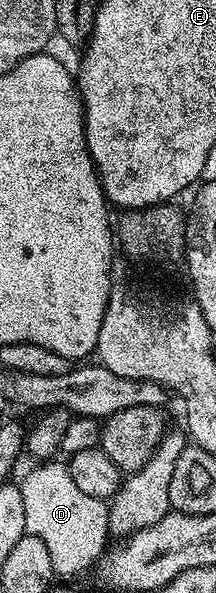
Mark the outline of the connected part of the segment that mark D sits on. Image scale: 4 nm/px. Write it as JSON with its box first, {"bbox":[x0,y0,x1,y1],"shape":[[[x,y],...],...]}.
{"bbox":[19,459,109,575],"shape":[[[48,459],[37,469],[32,469],[19,482],[21,505],[25,512],[25,527],[31,536],[46,543],[50,551],[50,563],[53,574],[68,575],[90,570],[100,560],[101,554],[109,544],[108,506],[101,498],[86,495],[70,479],[67,464],[59,460]]]}

